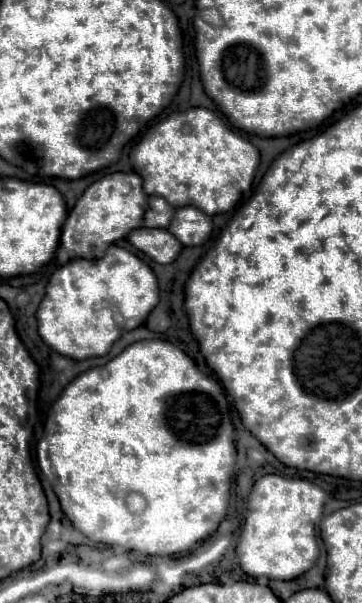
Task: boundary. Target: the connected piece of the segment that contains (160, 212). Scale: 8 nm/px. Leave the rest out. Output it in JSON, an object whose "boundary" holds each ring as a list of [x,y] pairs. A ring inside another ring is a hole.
{"boundary":[[[149,197],[149,209],[145,213],[145,227],[167,227],[175,207],[165,203],[161,197]]]}

